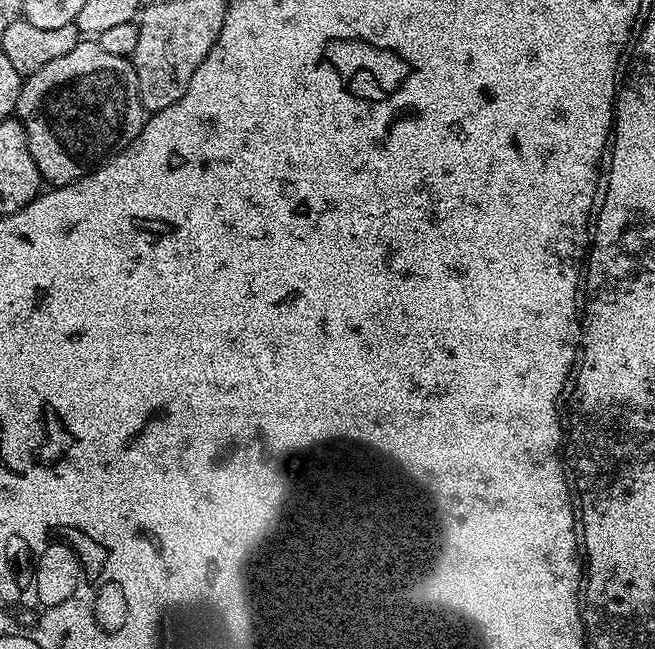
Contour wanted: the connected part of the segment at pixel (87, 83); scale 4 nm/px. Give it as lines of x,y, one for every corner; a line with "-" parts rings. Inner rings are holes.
84,38
54,62
46,62
42,70
23,77
15,115
26,130
30,158
38,166
41,181
52,186
69,184
91,172
93,167
110,160
140,133
146,113
140,101
138,74
131,59
109,54
95,39

